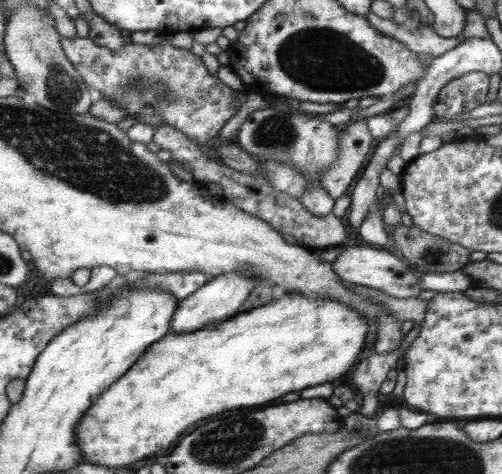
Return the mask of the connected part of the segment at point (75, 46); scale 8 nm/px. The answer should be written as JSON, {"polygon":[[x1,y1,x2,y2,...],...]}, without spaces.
{"polygon":[[61,37,61,46,62,50,66,54,66,58,69,59,73,66,77,69,77,73,81,75,84,79,86,86,89,87,89,90,93,93,95,97,99,95,99,97,107,100,108,103,112,102,114,107,120,108,120,110,124,110,126,112,126,116,134,116,137,122,146,122,146,124,150,124,152,130,156,130,160,124,168,124,174,128,174,130,178,130,186,136,186,138,192,140,192,142,197,145,206,144,208,140,214,138,220,128,224,126,224,123,236,112,234,110,234,90,232,88,224,88,224,84,212,74,208,73,208,70,204,67,204,64,200,60,200,57,193,55,191,51,186,49,180,49,175,47,173,44,170,44,166,41,163,44,158,45,141,45,138,43,124,43,122,47,118,48,116,51,111,51,109,47,101,47,98,46,93,40,90,40,88,37,80,38,80,37,70,37,64,38]]}

